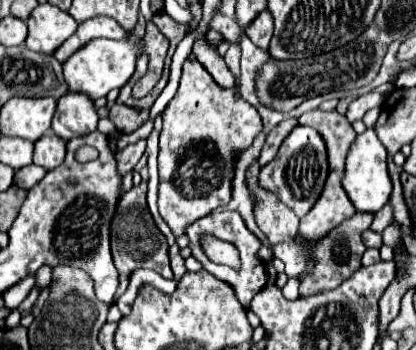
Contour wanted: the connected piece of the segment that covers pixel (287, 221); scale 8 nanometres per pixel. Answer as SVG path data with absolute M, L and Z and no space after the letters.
M255 163L251 167L249 177L247 177L251 195L255 197L257 225L267 235L271 245L293 241L297 235L297 227L299 227L297 215L287 205L283 205L277 199L277 195L273 195L257 185L257 173L259 173L259 163Z

